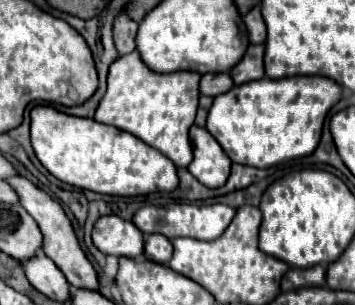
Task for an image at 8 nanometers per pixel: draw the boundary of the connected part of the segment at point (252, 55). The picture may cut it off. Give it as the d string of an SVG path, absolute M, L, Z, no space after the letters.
M250 45L244 59L230 71L236 85L264 77L264 45Z

